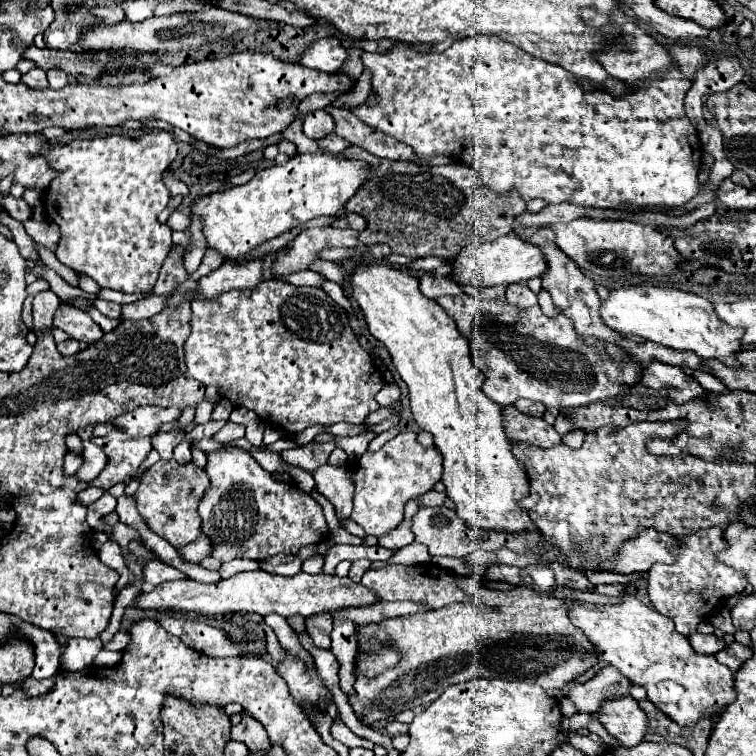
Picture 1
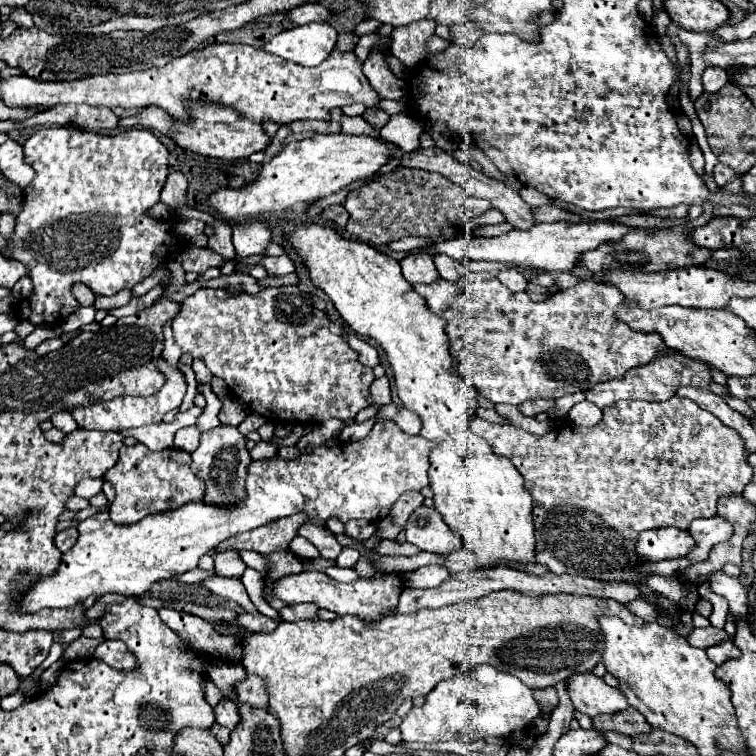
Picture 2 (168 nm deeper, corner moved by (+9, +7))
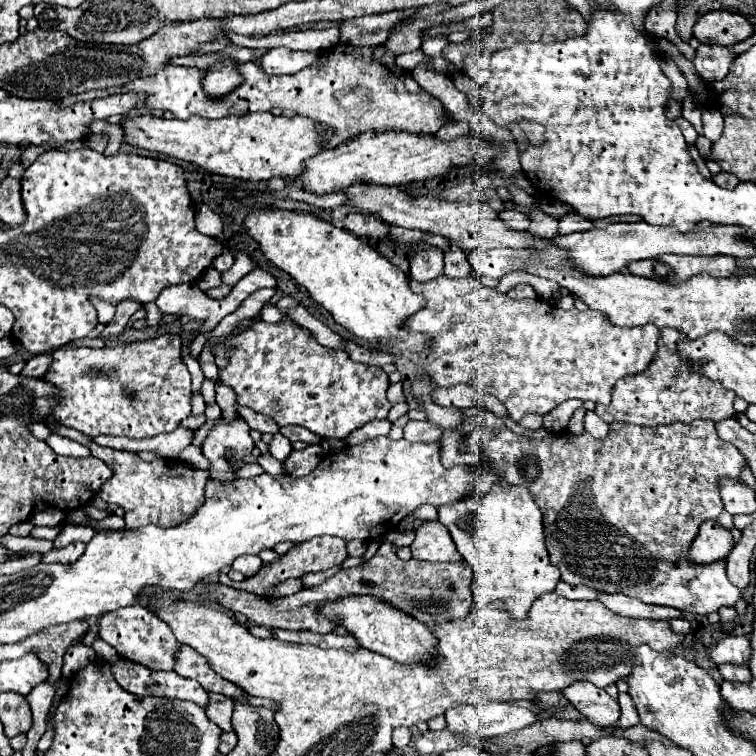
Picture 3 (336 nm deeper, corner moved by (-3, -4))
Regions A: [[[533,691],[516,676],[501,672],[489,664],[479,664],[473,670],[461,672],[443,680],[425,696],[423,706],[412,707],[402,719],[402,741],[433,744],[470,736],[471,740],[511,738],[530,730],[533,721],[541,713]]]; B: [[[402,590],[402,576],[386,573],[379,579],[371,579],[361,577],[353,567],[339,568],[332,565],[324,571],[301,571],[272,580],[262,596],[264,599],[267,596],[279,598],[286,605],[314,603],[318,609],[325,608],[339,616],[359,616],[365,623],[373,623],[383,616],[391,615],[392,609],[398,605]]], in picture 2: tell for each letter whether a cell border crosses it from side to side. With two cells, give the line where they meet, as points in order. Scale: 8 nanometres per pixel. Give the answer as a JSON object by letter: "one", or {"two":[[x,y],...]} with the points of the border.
{"A":"one","B":{"two":[[322,571],[333,579],[343,582],[353,582],[361,578]]}}

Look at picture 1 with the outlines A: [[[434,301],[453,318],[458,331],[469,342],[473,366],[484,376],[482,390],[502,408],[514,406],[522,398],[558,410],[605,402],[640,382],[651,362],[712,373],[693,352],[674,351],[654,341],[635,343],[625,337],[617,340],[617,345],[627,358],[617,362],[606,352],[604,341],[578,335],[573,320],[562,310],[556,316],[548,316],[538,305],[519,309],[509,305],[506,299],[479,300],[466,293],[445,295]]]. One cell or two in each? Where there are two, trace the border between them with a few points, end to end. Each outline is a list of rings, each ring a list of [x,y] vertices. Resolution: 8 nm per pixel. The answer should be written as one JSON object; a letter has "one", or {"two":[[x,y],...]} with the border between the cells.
{"A":"one"}

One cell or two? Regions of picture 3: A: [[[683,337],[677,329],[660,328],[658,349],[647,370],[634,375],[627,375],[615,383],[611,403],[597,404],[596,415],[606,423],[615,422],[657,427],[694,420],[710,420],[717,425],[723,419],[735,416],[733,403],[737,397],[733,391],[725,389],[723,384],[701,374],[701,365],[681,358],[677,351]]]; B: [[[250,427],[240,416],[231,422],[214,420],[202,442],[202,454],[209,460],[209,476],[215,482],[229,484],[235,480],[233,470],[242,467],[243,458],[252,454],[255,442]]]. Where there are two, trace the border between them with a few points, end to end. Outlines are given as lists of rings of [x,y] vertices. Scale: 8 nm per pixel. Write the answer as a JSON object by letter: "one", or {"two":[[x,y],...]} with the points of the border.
{"A":"one","B":"one"}

